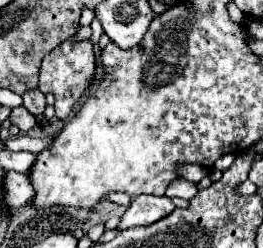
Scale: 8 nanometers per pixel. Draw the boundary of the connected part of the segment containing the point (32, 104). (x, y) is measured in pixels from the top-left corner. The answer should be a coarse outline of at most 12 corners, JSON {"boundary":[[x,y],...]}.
{"boundary":[[38,88],[22,94],[24,108],[34,116],[46,108],[46,96]]}

